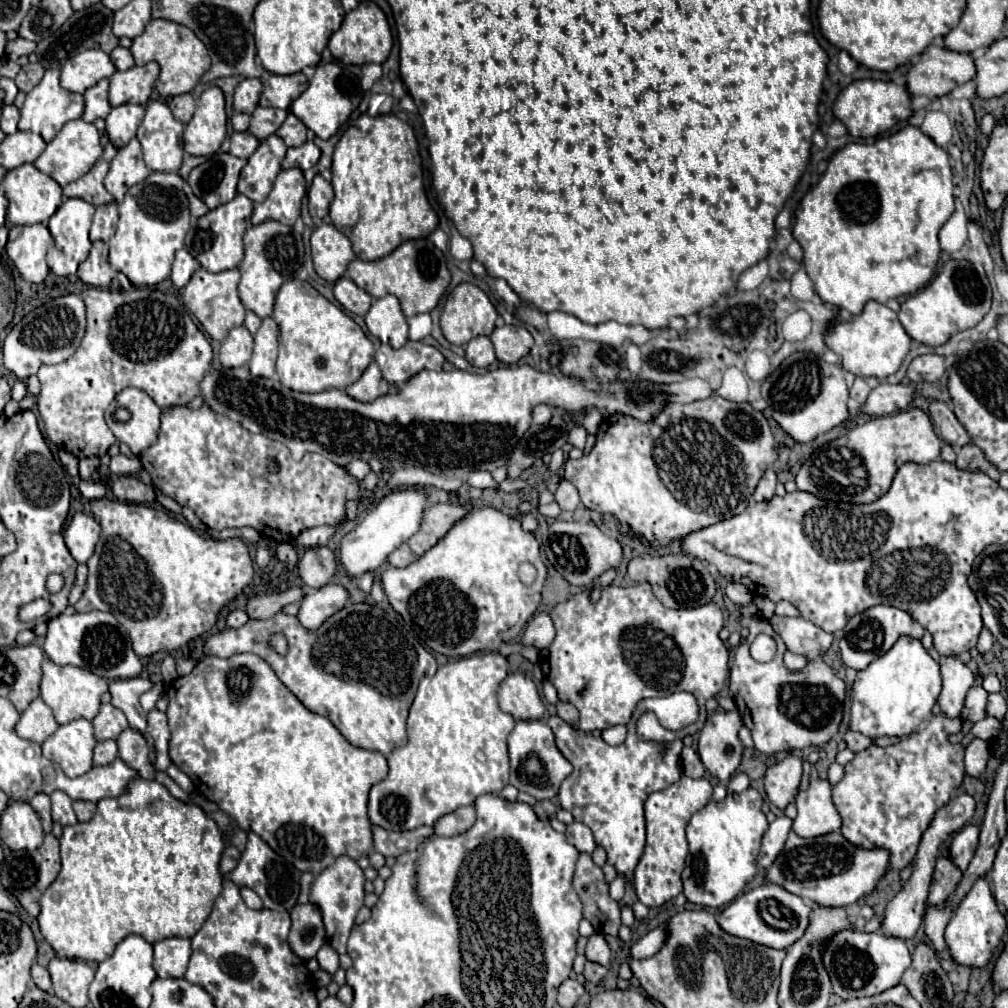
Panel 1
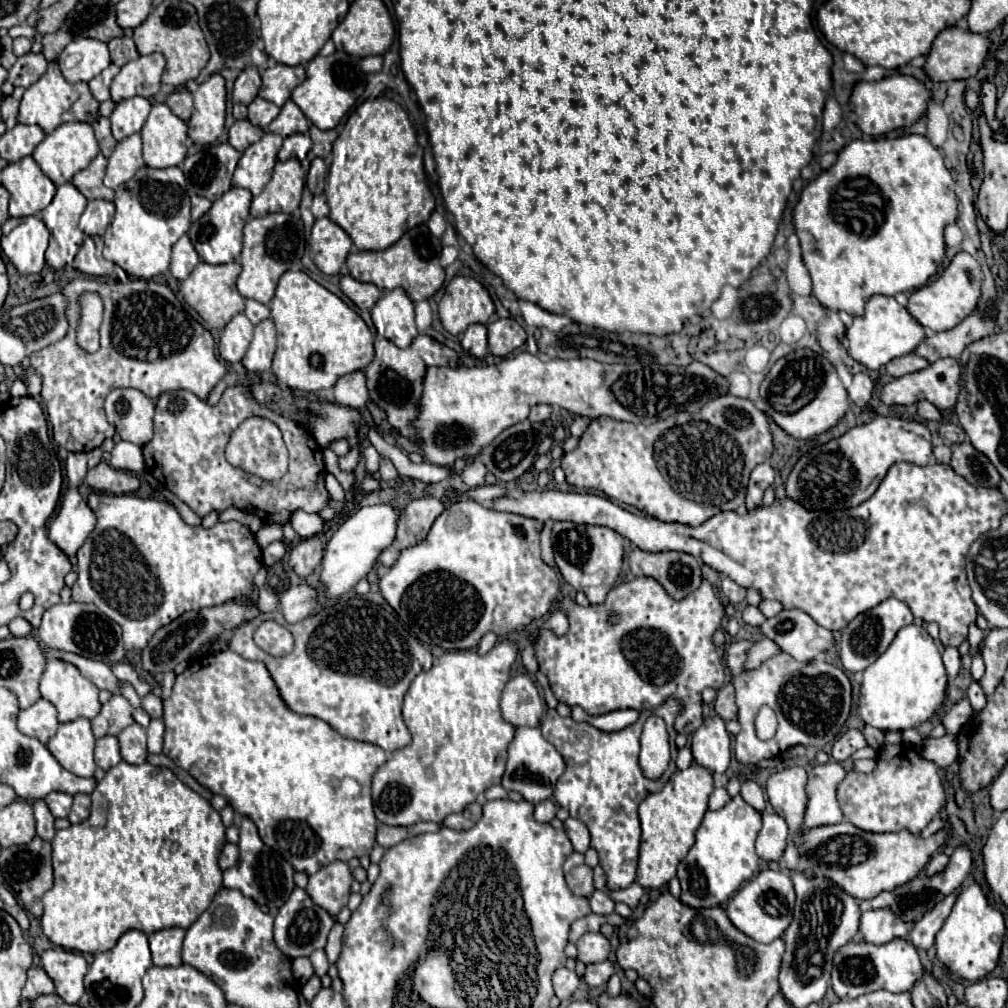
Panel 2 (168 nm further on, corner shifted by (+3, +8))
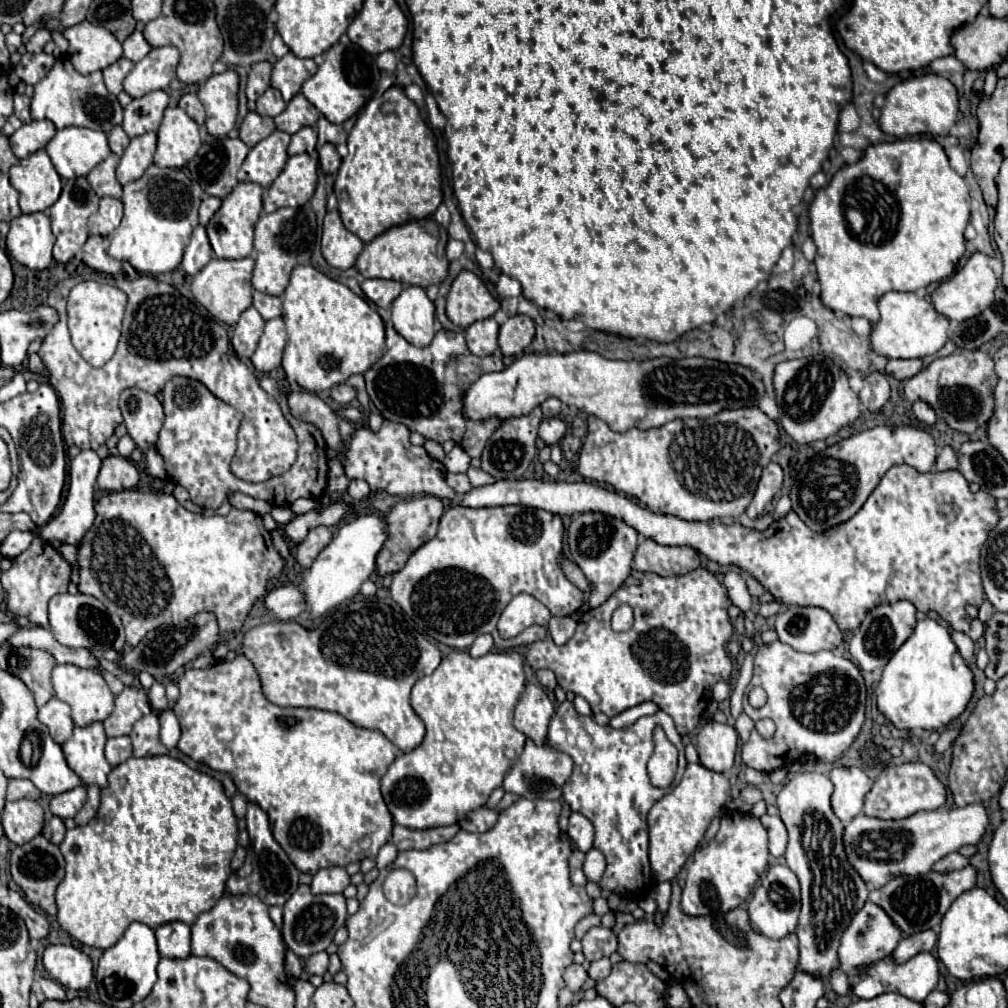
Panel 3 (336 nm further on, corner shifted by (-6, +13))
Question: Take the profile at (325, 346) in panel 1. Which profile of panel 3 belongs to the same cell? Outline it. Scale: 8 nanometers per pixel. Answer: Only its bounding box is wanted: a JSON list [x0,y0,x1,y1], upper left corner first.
[283,265,387,393]

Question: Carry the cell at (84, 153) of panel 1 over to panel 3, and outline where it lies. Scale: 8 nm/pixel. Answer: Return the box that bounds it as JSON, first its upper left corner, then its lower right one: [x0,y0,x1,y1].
[45,127,109,179]

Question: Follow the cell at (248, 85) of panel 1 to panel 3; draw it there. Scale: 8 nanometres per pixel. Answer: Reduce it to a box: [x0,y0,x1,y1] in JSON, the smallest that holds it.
[247,61,273,101]

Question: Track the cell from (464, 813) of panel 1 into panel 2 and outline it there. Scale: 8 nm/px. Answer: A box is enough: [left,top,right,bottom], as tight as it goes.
[442,802,482,830]

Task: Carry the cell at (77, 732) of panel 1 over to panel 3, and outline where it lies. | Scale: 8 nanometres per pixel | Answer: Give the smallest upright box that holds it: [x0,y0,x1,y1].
[63,723,111,787]

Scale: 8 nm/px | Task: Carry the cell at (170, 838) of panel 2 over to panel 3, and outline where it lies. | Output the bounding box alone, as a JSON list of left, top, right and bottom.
[57,755,237,949]

